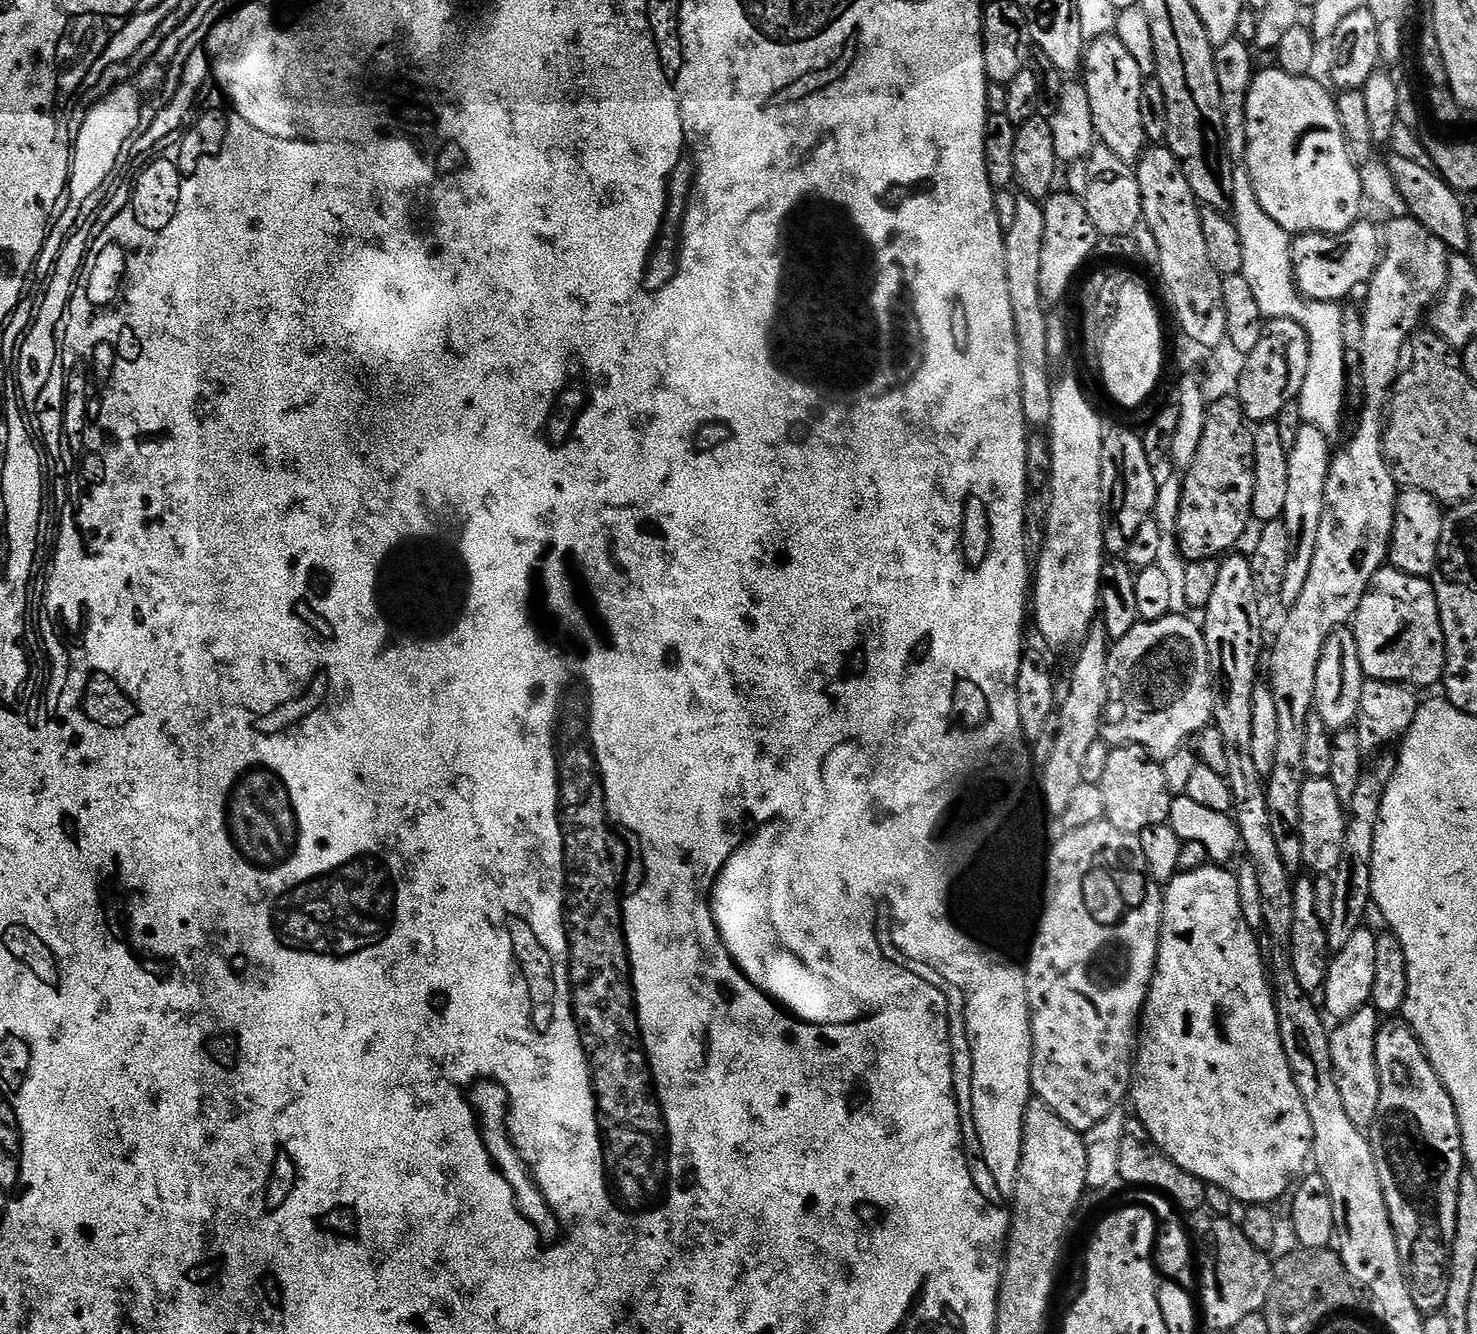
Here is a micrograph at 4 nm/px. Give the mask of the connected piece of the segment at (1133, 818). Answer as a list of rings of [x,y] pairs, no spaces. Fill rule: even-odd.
[[[1121,744],[1109,752],[1112,753],[1104,760],[1104,773],[1098,777],[1104,819],[1118,830],[1133,834],[1139,834],[1147,827],[1167,825],[1173,795],[1166,786],[1163,763],[1153,760],[1141,744]]]

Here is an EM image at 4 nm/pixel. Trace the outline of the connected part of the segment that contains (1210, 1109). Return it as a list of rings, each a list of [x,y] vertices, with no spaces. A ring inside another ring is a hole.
[[[1210,867],[1212,868],[1192,868],[1189,872],[1180,870],[1163,889],[1164,913],[1160,919],[1156,972],[1152,976],[1152,984],[1148,988],[1148,997],[1138,1025],[1138,1051],[1134,1056],[1136,1072],[1131,1073],[1130,1097],[1132,1096],[1132,1104],[1136,1107],[1135,1119],[1144,1125],[1153,1144],[1158,1145],[1160,1151],[1165,1152],[1181,1170],[1191,1176],[1197,1176],[1213,1189],[1216,1187],[1229,1192],[1234,1199],[1241,1200],[1244,1206],[1268,1206],[1272,1204],[1271,1200],[1278,1199],[1288,1187],[1291,1189],[1297,1177],[1305,1171],[1304,1163],[1309,1163],[1312,1154],[1312,1123],[1308,1107],[1300,1096],[1298,1086],[1295,1085],[1284,1053],[1276,1013],[1276,997],[1273,989],[1269,987],[1270,976],[1266,971],[1265,957],[1262,955],[1262,944],[1260,948],[1259,942],[1256,941],[1257,933],[1247,925],[1246,918],[1243,917],[1239,902],[1239,882],[1232,872],[1227,872],[1227,867]]]

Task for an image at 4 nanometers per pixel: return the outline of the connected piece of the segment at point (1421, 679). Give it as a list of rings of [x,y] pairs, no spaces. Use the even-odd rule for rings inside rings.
[[[1391,566],[1379,568],[1368,584],[1368,591],[1358,606],[1350,631],[1356,637],[1358,662],[1367,679],[1403,684],[1416,690],[1432,688],[1435,684],[1437,687],[1443,681],[1444,667],[1448,665],[1448,651],[1444,645],[1440,603],[1436,600],[1431,579],[1411,576]]]

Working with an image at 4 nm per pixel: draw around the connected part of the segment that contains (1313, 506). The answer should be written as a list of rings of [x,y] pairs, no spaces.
[[[1306,423],[1299,425],[1296,437],[1291,437],[1288,448],[1288,469],[1290,470],[1290,484],[1286,486],[1286,506],[1282,523],[1288,527],[1288,534],[1292,538],[1292,560],[1286,566],[1286,582],[1276,593],[1276,599],[1281,611],[1292,609],[1302,590],[1306,586],[1306,578],[1310,578],[1310,562],[1314,562],[1314,550],[1318,546],[1318,526],[1322,526],[1322,510],[1324,509],[1324,495],[1328,481],[1328,468],[1332,464],[1334,455],[1330,441],[1318,426]]]

